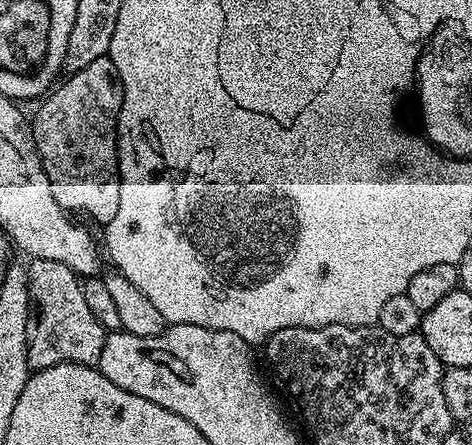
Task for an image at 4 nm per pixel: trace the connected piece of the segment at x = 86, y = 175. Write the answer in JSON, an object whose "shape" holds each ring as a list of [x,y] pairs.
{"shape":[[[110,55],[97,58],[97,62],[89,62],[85,70],[72,72],[66,78],[68,80],[64,84],[56,83],[51,91],[42,97],[35,116],[33,112],[31,129],[37,154],[53,186],[53,198],[57,198],[63,209],[71,214],[84,212],[85,215],[92,216],[99,226],[105,226],[113,218],[113,214],[117,214],[117,202],[121,202],[115,131],[123,101],[123,87],[119,81],[117,66],[113,66]]]}

